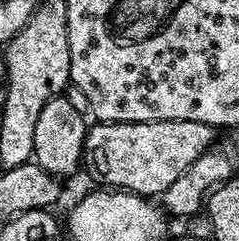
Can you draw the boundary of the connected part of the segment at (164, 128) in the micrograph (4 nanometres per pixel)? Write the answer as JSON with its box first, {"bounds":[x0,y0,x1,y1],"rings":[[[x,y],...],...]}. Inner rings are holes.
{"bounds":[83,121,214,197],"rings":[[[199,121],[94,122],[85,133],[83,171],[102,188],[159,197],[191,166],[191,161],[214,146],[213,135],[214,128]]]}

